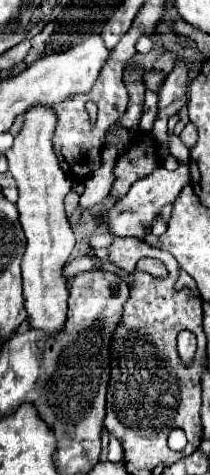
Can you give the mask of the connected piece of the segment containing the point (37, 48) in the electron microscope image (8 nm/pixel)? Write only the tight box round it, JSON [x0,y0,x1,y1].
[25,23,55,63]

